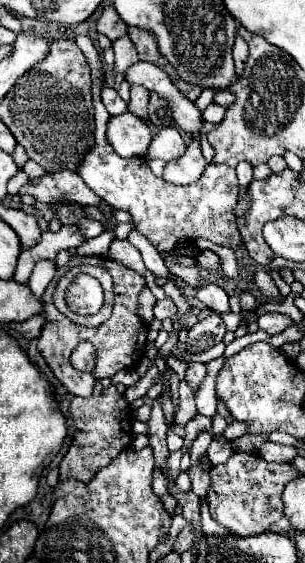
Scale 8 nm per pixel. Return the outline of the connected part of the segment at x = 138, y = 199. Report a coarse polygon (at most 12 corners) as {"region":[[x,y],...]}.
{"region":[[98,50],[87,58],[95,148],[77,174],[171,252],[197,238],[237,248],[235,168],[207,164],[175,186],[107,142]]}

